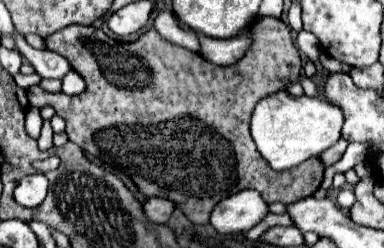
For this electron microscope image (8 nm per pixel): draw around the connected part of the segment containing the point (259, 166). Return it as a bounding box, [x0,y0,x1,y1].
[28,18,324,224]

